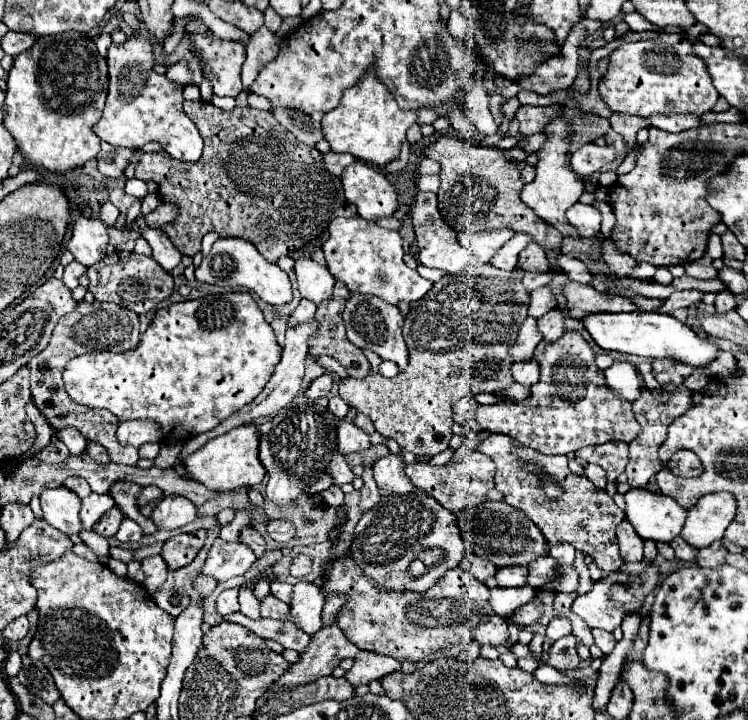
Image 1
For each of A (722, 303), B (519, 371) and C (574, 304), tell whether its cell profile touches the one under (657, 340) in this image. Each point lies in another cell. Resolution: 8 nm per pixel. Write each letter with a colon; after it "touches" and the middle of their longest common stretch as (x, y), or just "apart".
A: apart
B: apart
C: touches (608, 312)

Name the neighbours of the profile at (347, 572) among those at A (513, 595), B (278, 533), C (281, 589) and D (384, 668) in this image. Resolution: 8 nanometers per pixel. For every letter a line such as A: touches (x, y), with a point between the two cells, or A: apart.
A: touches (493, 608)
B: apart
C: apart
D: touches (380, 655)

